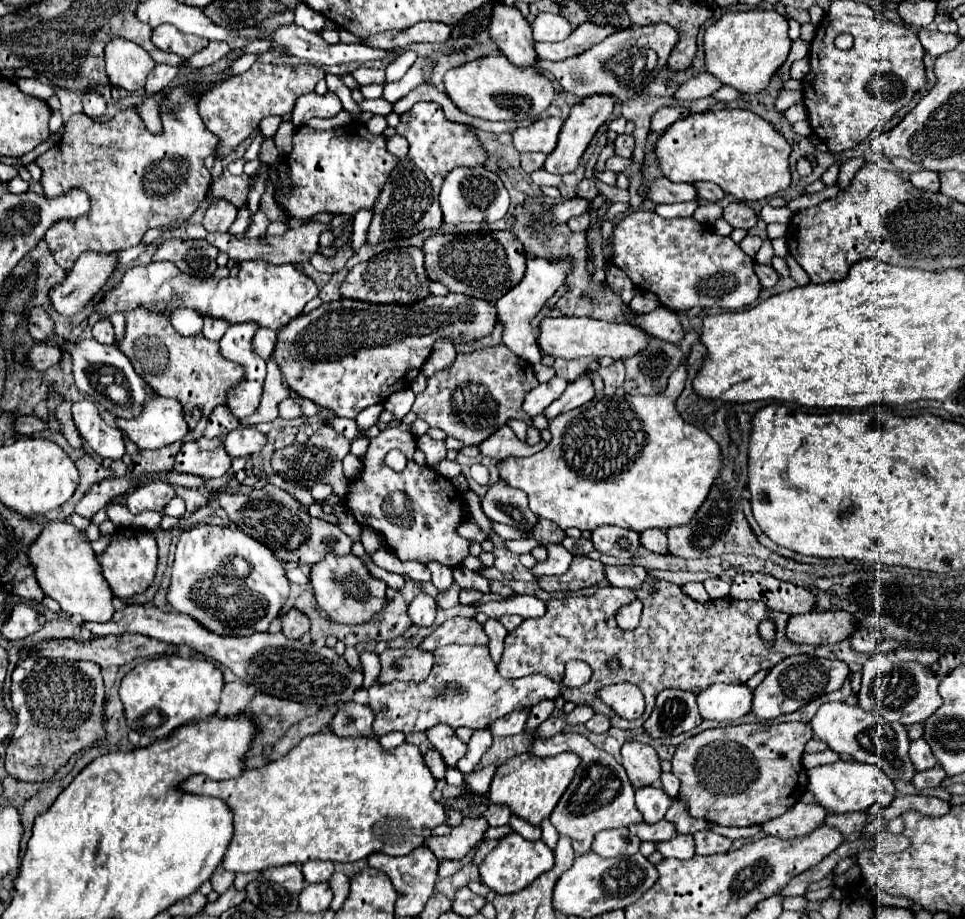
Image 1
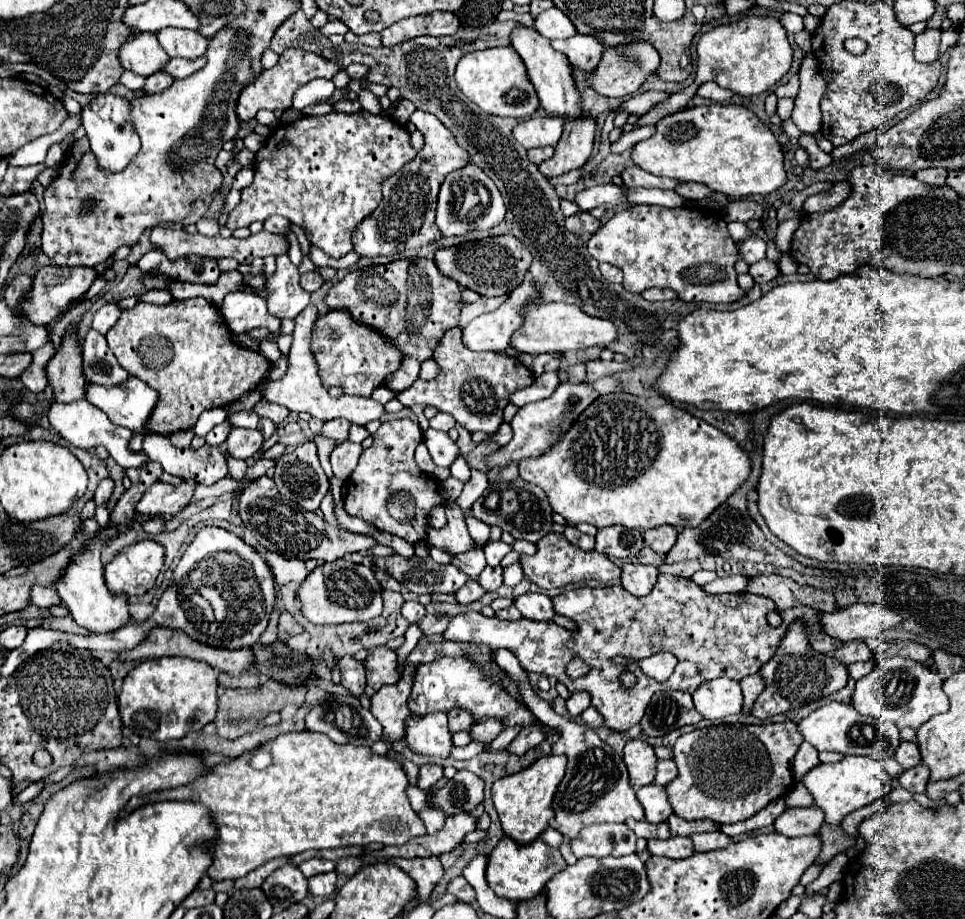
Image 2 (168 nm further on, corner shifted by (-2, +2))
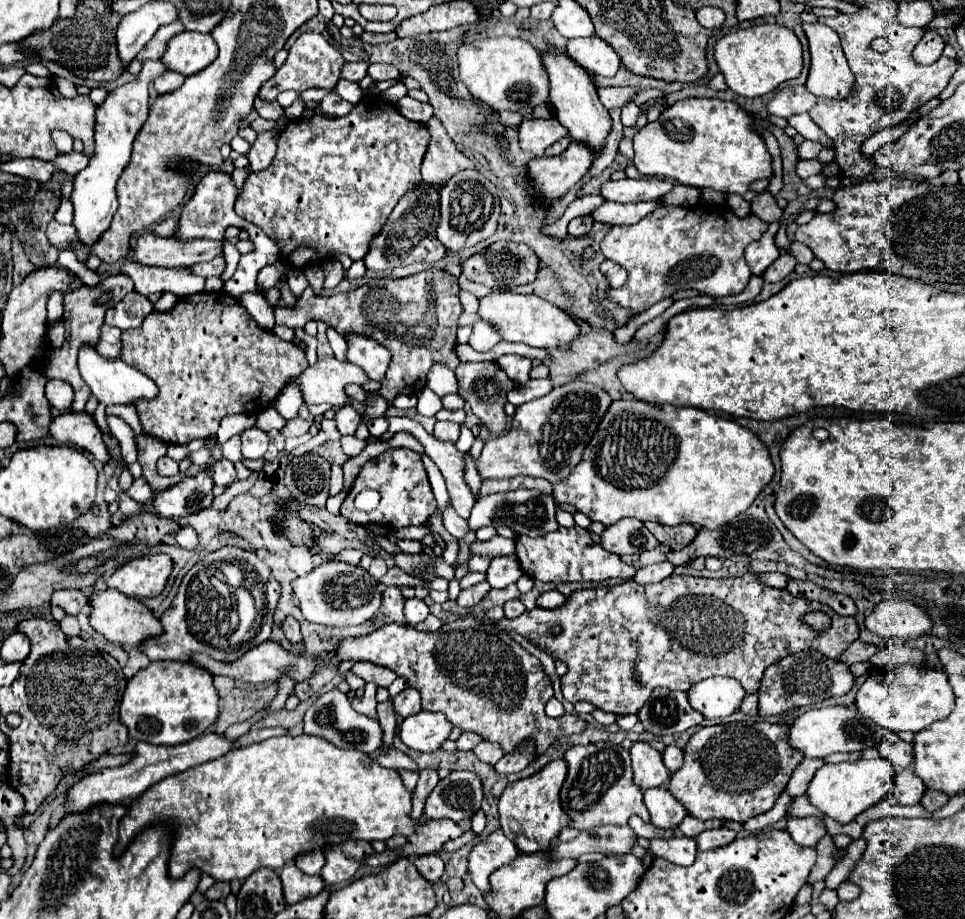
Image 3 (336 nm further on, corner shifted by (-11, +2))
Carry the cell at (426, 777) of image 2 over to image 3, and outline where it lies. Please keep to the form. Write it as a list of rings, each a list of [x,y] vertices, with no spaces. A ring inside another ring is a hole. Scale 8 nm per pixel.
[[[420,770],[420,778],[418,778],[418,786],[416,792],[412,796],[414,808],[412,808],[412,816],[416,816],[416,820],[422,816],[422,808],[424,808],[424,800],[430,796],[430,792],[434,790],[434,786],[438,784],[438,772],[436,770]]]

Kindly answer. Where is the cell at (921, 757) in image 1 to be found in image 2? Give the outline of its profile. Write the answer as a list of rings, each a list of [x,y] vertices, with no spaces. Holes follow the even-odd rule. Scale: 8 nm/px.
[[[901,742],[899,748],[895,750],[893,756],[903,768],[913,768],[917,764],[921,764],[921,756],[919,756],[919,748],[915,742]]]

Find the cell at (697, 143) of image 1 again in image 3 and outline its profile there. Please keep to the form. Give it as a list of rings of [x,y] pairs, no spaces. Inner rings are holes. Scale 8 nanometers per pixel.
[[[688,98],[668,106],[656,122],[634,136],[634,166],[644,176],[670,178],[684,186],[746,194],[756,180],[772,180],[772,154],[754,130],[754,116],[718,98]]]

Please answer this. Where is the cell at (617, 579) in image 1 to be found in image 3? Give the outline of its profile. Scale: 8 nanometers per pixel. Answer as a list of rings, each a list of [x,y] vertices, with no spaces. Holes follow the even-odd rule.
[[[660,562],[660,564],[652,564],[652,566],[640,568],[640,570],[636,572],[634,580],[636,580],[638,584],[642,584],[642,586],[646,586],[646,584],[658,584],[660,580],[668,578],[672,572],[674,572],[674,566],[672,566],[672,564]]]

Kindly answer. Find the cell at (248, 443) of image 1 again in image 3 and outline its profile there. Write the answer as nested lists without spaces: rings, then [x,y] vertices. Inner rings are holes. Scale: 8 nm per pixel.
[[[250,428],[242,432],[242,456],[244,458],[262,458],[268,450],[270,438],[260,428]]]

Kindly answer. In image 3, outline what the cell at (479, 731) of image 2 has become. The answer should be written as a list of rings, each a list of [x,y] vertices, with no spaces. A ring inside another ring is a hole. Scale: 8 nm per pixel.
[[[462,732],[462,736],[456,740],[458,744],[458,750],[474,750],[476,744],[480,744],[482,738],[476,736],[474,732]]]

